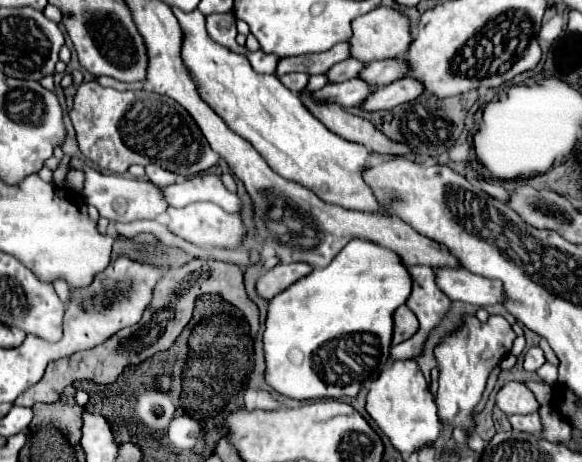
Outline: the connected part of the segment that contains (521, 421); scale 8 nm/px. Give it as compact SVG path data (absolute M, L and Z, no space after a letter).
M538 412L526 414L526 416L514 414L514 416L510 416L508 420L510 420L512 428L516 428L516 430L520 430L520 432L530 432L530 434L534 434L534 432L540 430L540 416L538 416Z

